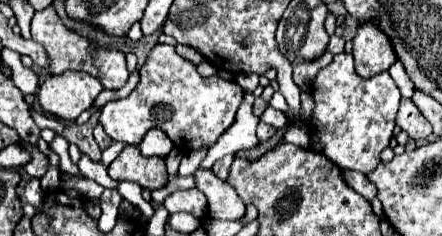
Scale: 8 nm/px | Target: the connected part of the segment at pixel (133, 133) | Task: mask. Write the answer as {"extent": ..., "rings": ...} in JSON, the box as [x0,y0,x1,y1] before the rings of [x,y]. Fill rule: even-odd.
{"extent":[101,44,243,152],"rings":[[[155,44],[139,70],[139,84],[123,100],[107,102],[101,110],[101,126],[105,132],[123,144],[141,144],[143,134],[151,128],[161,128],[177,148],[191,152],[201,146],[211,146],[231,126],[237,106],[243,100],[243,90],[231,80],[219,76],[201,78],[195,64],[181,58],[173,46]]]}

